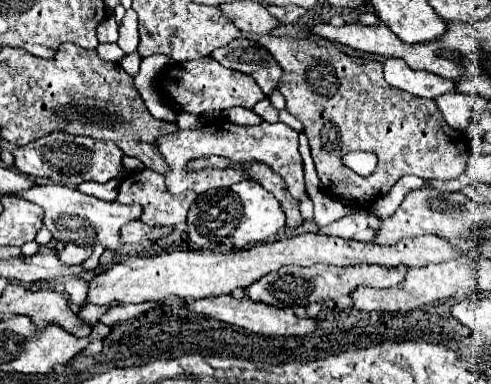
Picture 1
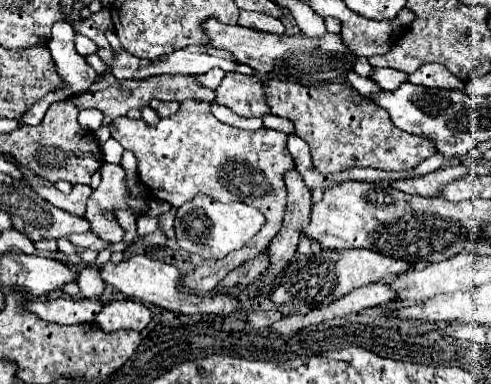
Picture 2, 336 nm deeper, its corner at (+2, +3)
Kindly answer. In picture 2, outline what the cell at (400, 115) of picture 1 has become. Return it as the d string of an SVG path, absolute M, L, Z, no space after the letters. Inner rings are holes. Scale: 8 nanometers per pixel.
M268 79L264 81L264 93L270 111L288 117L294 123L294 133L310 145L314 167L324 175L352 167L410 171L426 157L438 153L436 145L428 137L412 135L394 127L386 109L360 95L348 83L322 81L302 85L296 81Z

